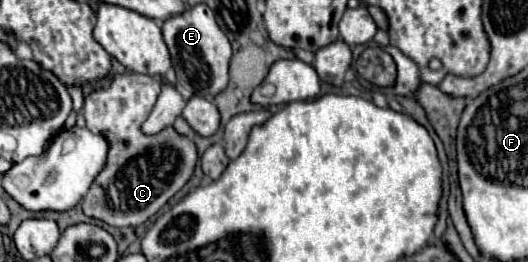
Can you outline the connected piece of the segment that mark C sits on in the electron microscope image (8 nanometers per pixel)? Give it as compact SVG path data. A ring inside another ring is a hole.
M124 72L124 74L114 74L110 80L110 86L106 88L96 88L84 98L84 118L86 118L86 128L98 134L104 134L108 140L108 160L102 172L96 176L92 182L90 190L82 198L82 210L86 216L98 218L102 222L108 222L110 216L110 226L138 226L144 224L148 218L152 218L194 174L194 168L198 164L198 148L190 136L178 134L172 126L164 128L162 132L148 136L140 130L140 124L150 116L152 106L160 94L160 80L156 76L146 76L138 72Z

